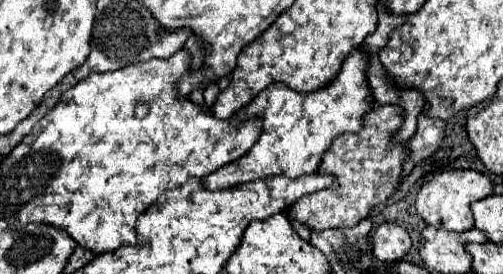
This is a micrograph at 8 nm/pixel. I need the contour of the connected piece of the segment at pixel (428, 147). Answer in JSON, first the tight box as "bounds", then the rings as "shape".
{"bounds":[401,113,445,177],"shape":[[[421,113],[417,133],[407,143],[407,159],[403,163],[403,173],[401,173],[403,177],[407,177],[419,161],[427,159],[433,151],[437,151],[437,147],[443,141],[443,129],[445,129],[443,121],[435,121],[427,117],[427,113]]]}

